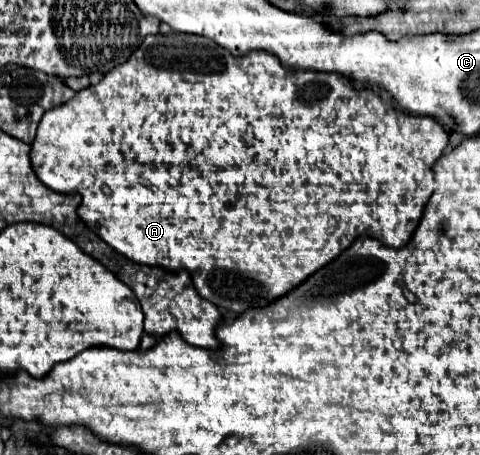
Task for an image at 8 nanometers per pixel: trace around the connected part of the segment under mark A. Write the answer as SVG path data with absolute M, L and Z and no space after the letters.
M156 33L146 37L132 57L118 65L118 69L106 73L100 83L78 91L70 101L44 113L36 139L30 145L30 161L36 177L46 187L56 193L78 193L82 197L78 209L80 219L112 249L142 265L156 265L168 271L186 269L200 297L212 301L216 307L242 313L290 291L310 273L332 261L342 249L348 249L360 235L374 237L388 247L404 247L418 227L422 209L434 191L432 165L446 145L448 135L432 117L402 113L394 105L384 103L372 89L354 93L354 89L350 89L342 77L334 77L334 73L290 71L272 53L234 57L206 37Z

